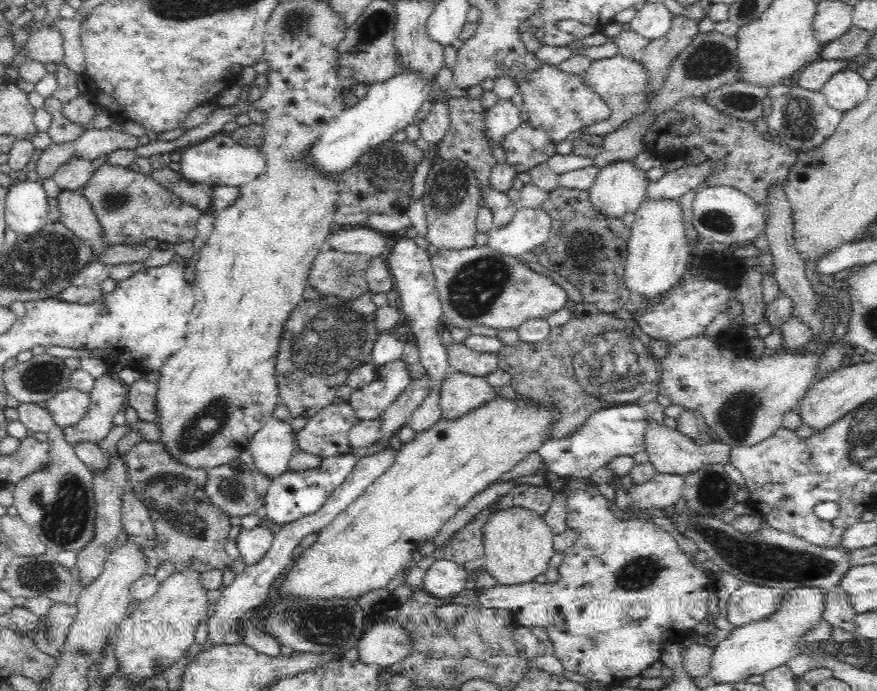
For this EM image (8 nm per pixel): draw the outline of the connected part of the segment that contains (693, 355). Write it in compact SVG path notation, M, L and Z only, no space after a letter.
M705 332L702 336L696 336L696 338L688 338L688 340L683 340L670 346L670 352L668 352L668 358L660 361L660 370L661 370L661 381L660 381L660 393L669 396L673 400L673 404L680 404L684 406L687 410L700 410L705 420L706 426L715 433L716 440L720 440L723 443L729 444L731 447L736 446L754 446L759 442L768 440L778 430L782 428L782 423L784 421L784 416L792 410L799 406L799 402L804 398L806 391L814 383L813 376L818 364L818 357L820 352L815 350L813 347L807 348L803 352L785 352L778 351L776 354L771 357L766 355L762 356L759 359L751 359L751 355L748 354L745 348L742 348L739 343L728 344L728 347L724 348L720 346L720 340L715 340L714 342L709 341Z

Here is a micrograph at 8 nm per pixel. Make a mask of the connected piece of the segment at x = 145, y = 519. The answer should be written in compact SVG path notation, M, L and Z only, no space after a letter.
M129 491L122 496L121 521L126 535L139 540L154 540L156 529L148 509Z

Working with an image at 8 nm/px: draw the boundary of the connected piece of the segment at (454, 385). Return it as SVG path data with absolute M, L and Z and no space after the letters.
M458 372L442 382L439 405L444 419L456 420L496 396L498 391L484 380L484 376Z

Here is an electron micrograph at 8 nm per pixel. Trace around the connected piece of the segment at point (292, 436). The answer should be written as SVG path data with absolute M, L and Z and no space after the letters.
M269 419L264 427L257 430L249 440L247 449L252 453L254 464L270 478L276 478L279 474L289 469L292 455L298 450L296 446L296 430L290 424L290 420Z

